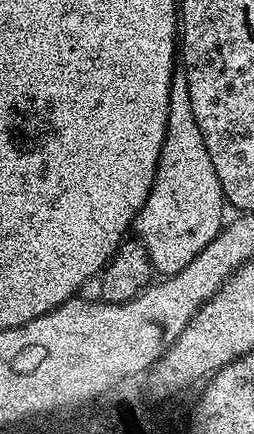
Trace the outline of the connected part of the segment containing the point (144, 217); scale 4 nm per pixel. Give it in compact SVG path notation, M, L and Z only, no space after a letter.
M183 71L172 73L170 86L170 106L166 118L166 134L162 142L162 150L156 166L156 177L152 189L134 221L134 236L146 250L153 269L161 277L178 274L189 262L202 254L210 242L219 234L226 223L226 201L224 191L218 182L218 174L214 174L214 162L210 162L210 154L206 151L206 142L202 142L202 130L198 130L198 121L194 118L194 110L190 110L190 90Z

